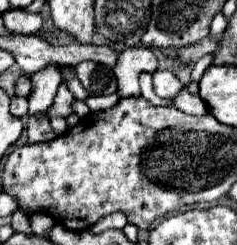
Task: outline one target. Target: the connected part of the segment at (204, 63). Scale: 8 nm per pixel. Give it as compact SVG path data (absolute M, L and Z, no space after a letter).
M208 54L204 57L202 57L194 66L192 74L191 74L191 81L199 82L202 75L204 74L204 71L210 67L210 65L213 65L213 54Z

